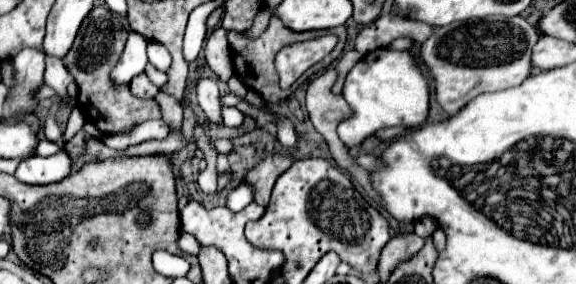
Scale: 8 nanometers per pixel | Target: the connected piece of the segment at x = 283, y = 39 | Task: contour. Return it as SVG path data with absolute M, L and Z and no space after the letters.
M277 17L271 19L267 31L265 31L259 39L255 39L255 41L247 41L241 33L229 31L227 41L229 41L229 47L233 49L233 53L231 53L231 55L233 55L233 69L235 69L235 73L243 79L243 83L245 83L247 89L259 93L261 99L263 99L267 105L275 105L275 103L279 103L281 99L287 99L287 97L297 89L297 83L295 83L291 89L287 89L287 91L283 91L283 89L279 87L277 75L271 73L271 65L273 65L275 55L277 55L285 45L293 45L293 43L299 43L299 41L305 41L305 39L315 39L315 37L321 37L321 35L327 35L327 31L295 33L295 31L283 27L283 23L281 23Z

